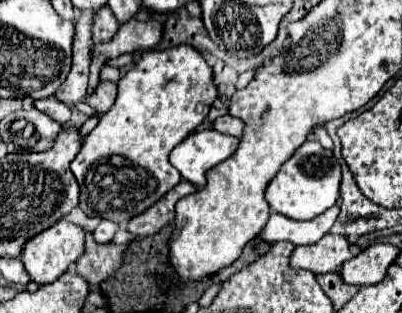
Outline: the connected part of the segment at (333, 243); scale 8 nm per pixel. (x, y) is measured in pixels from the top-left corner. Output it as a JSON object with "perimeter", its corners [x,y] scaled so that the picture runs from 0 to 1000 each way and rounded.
{"perimeter":[[[813,744],[794,764],[794,776],[739,789],[724,815],[724,847],[734,859],[769,859],[794,879],[843,866],[848,847],[873,821],[878,808],[863,757]]]}

